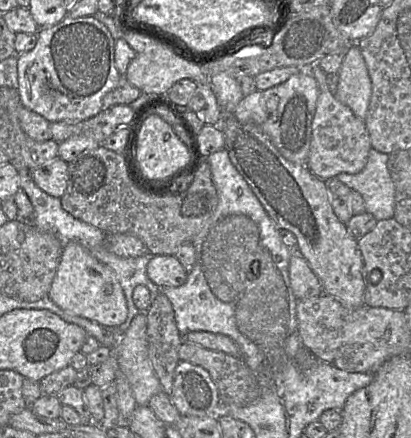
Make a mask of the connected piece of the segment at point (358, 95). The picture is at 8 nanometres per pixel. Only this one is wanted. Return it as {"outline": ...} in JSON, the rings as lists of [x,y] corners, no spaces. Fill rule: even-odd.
{"outline":[[[357,43],[350,44],[338,75],[339,82],[334,97],[364,121],[372,94],[372,84]]]}

